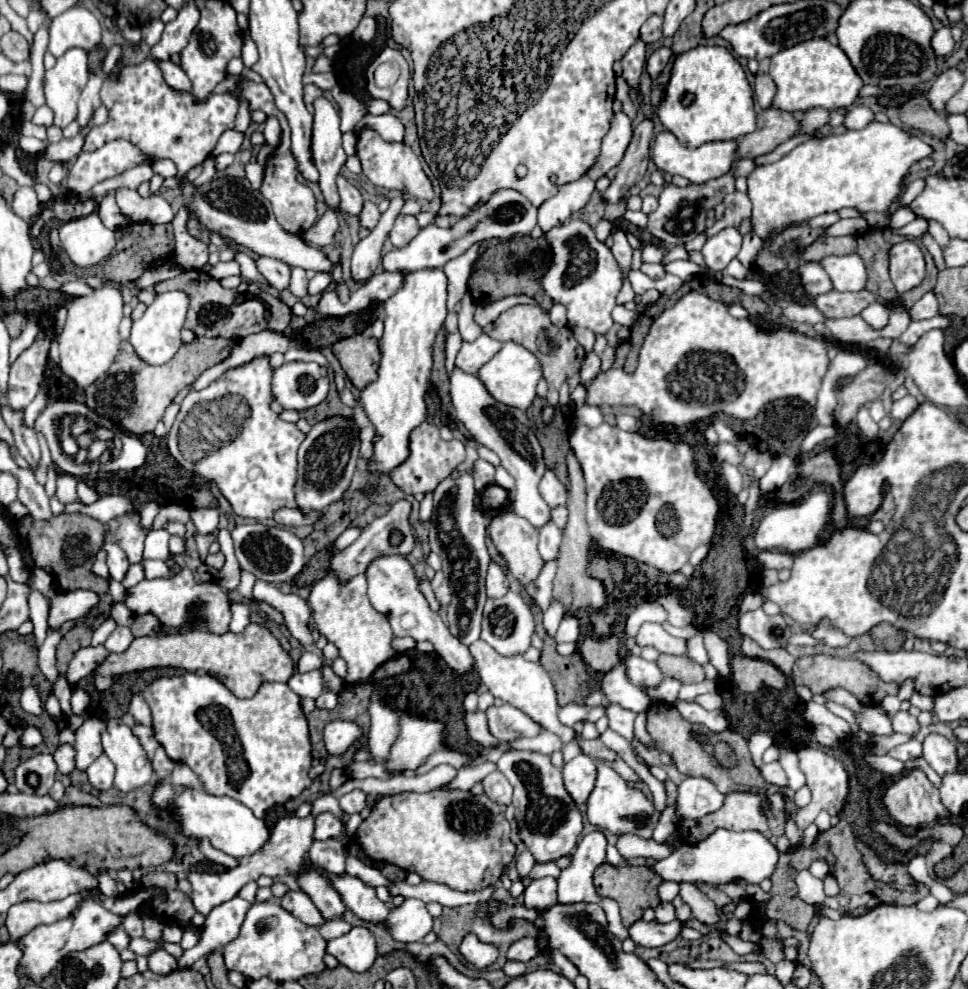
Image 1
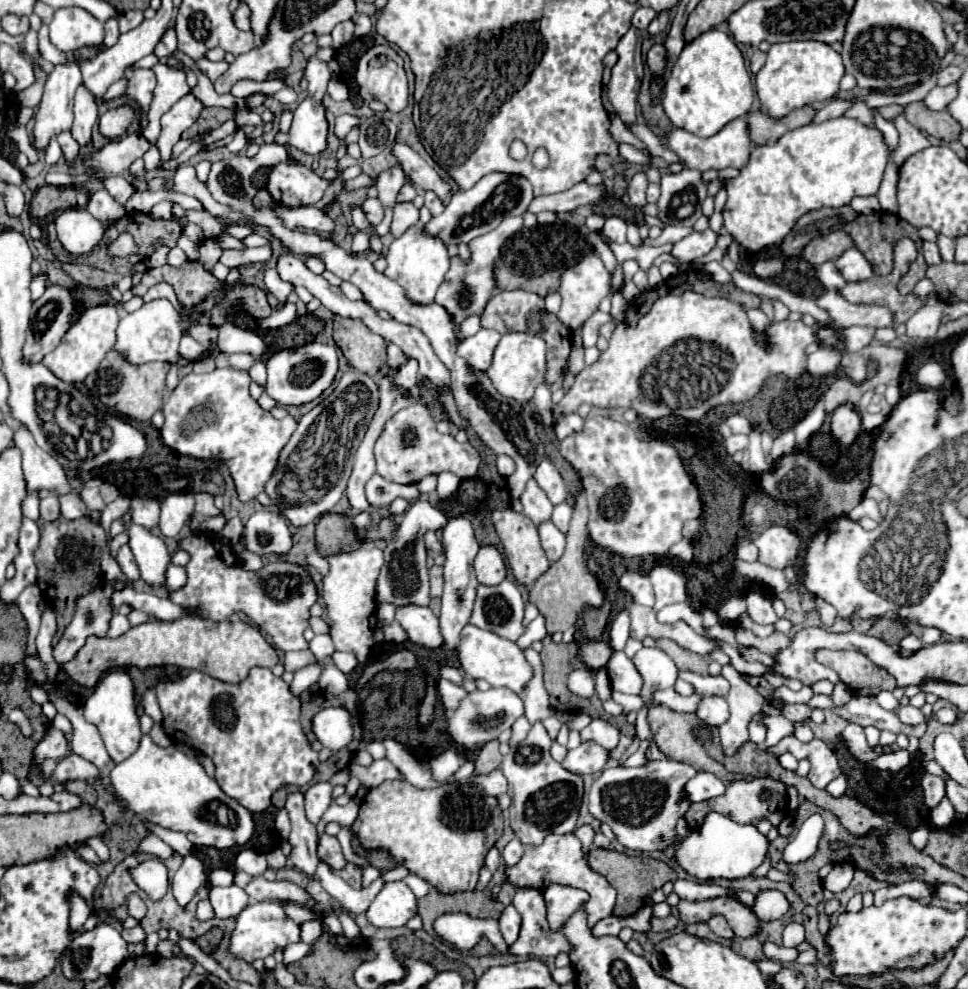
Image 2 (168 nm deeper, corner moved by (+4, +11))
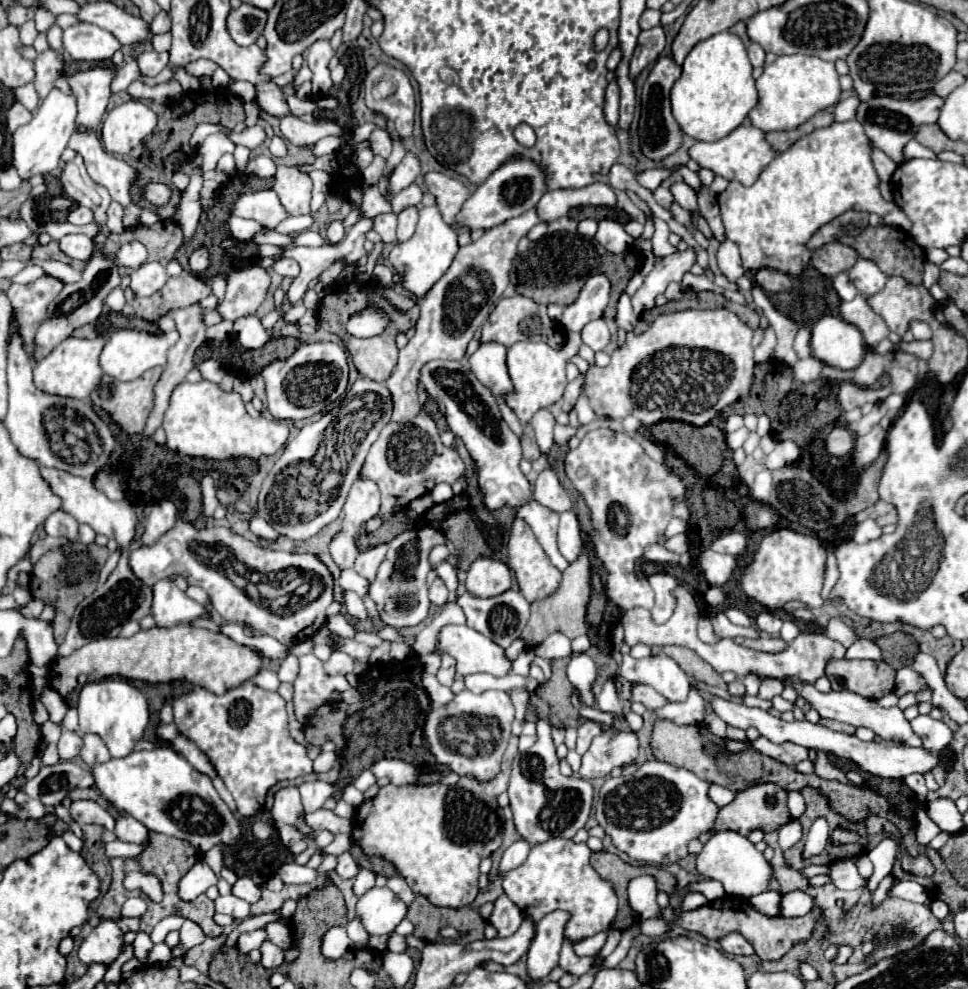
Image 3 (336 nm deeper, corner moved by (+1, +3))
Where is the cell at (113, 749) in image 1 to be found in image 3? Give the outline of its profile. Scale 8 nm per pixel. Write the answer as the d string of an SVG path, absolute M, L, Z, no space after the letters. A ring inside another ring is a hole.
M105 679L87 683L79 695L79 731L99 735L109 747L111 757L127 757L135 743L143 737L149 723L149 707L143 693L125 679Z

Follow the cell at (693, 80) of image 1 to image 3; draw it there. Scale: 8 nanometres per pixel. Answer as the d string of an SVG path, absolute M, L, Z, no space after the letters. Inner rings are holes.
M723 31L699 41L685 57L681 77L671 89L673 117L681 131L697 141L719 141L737 129L757 105L757 89L751 71L753 67L745 45L737 35Z

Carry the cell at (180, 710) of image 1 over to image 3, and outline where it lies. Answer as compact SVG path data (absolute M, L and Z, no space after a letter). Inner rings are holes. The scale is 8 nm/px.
M243 683L225 695L215 695L203 687L195 687L175 697L171 705L179 733L191 739L211 759L217 775L235 799L237 813L243 817L257 815L265 805L267 791L279 781L293 781L313 773L307 747L297 743L289 733L285 699L277 691Z

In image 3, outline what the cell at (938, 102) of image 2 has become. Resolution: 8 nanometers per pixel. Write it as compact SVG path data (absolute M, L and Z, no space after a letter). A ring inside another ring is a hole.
M879 95L873 97L867 103L861 103L857 109L857 121L861 121L861 125L865 127L865 133L871 141L871 145L883 149L893 161L901 163L901 149L903 145L913 139L913 135L917 133L921 123L937 123L939 119L939 109L943 107L943 101L939 95L927 95L921 99L893 99L887 95Z

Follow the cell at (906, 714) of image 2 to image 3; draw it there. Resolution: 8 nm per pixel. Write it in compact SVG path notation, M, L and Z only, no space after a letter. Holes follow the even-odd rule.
M919 715L911 721L911 729L921 737L923 747L939 753L951 741L951 729L943 721L935 721L929 715Z

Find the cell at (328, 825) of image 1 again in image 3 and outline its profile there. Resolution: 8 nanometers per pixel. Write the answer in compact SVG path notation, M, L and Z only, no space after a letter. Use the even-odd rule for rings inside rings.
M309 781L299 785L301 803L307 813L313 813L323 807L323 803L333 795L333 785L325 781Z

